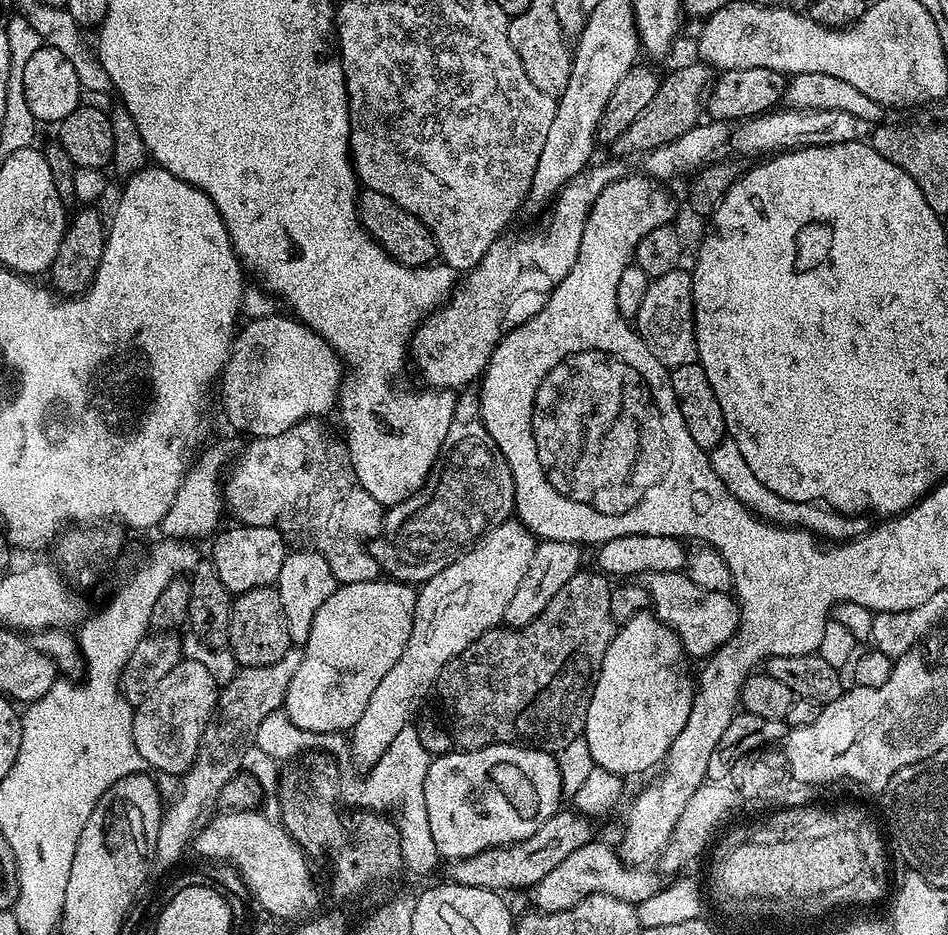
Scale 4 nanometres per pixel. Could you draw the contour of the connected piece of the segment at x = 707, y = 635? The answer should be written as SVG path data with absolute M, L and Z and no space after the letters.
M683 571L649 572L642 583L648 591L651 611L676 635L689 657L707 658L736 635L740 606L729 593L702 590Z

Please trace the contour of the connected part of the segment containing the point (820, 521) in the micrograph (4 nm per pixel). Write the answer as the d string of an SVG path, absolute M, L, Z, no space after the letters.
M725 438L717 448L711 449L710 455L714 474L718 474L718 478L722 478L726 490L730 490L730 494L734 494L734 498L738 498L738 502L742 502L761 520L767 520L769 524L783 524L785 528L805 528L813 536L823 538L828 542L855 540L863 536L870 527L869 521L866 522L867 519L864 516L846 516L843 512L837 512L816 502L811 504L794 502L766 490L766 486L762 486L762 482L758 482L758 478L754 478L754 474L750 474L750 466L746 466L746 458L742 458L742 454L733 440Z

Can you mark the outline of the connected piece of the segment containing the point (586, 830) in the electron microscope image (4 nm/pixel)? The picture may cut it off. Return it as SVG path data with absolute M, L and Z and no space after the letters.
M561 810L555 812L543 826L538 830L534 830L534 834L530 834L530 838L526 838L522 842L508 844L505 848L482 850L470 858L451 861L451 863L447 865L447 879L453 884L489 888L491 892L499 893L503 893L505 891L504 888L516 888L512 890L531 889L538 882L542 882L542 878L546 878L546 874L550 874L550 870L554 870L554 866L558 866L558 862L562 862L562 858L570 858L570 854L574 854L574 850L578 850L582 846L593 843L594 836L592 836L592 824L593 821L589 819L589 817L575 810L569 810L569 812L567 812L567 810Z

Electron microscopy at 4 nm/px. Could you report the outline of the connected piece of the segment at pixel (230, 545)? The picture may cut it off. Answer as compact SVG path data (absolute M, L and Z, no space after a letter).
M245 524L232 527L236 528L228 528L222 534L220 532L211 541L213 544L210 559L218 570L218 578L222 578L222 586L226 586L228 592L239 594L246 590L275 585L286 555L284 536L276 528L266 526Z

